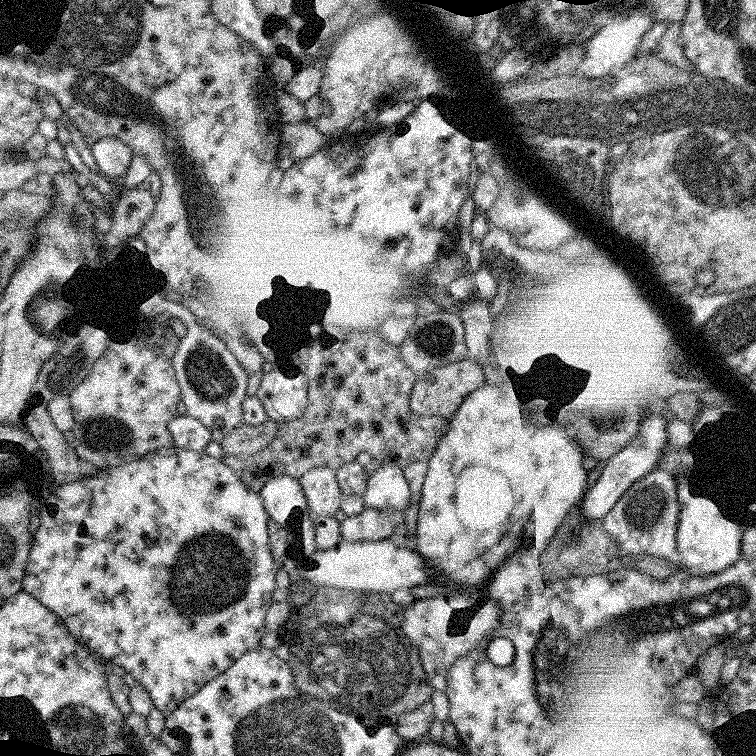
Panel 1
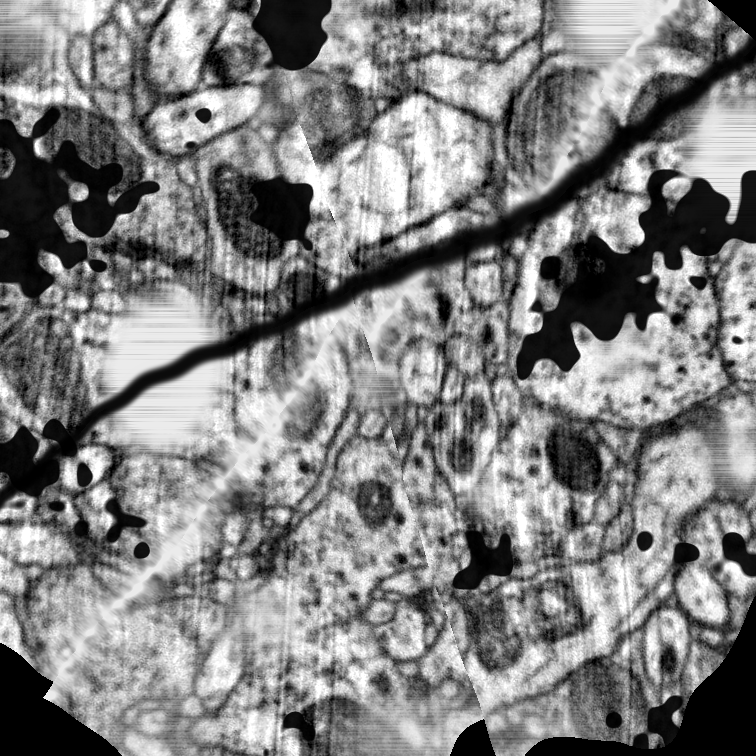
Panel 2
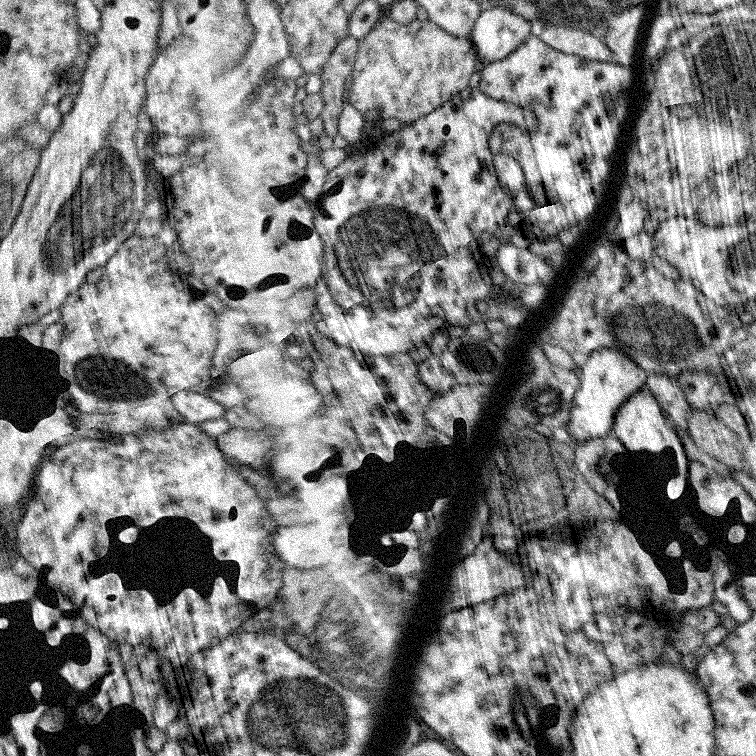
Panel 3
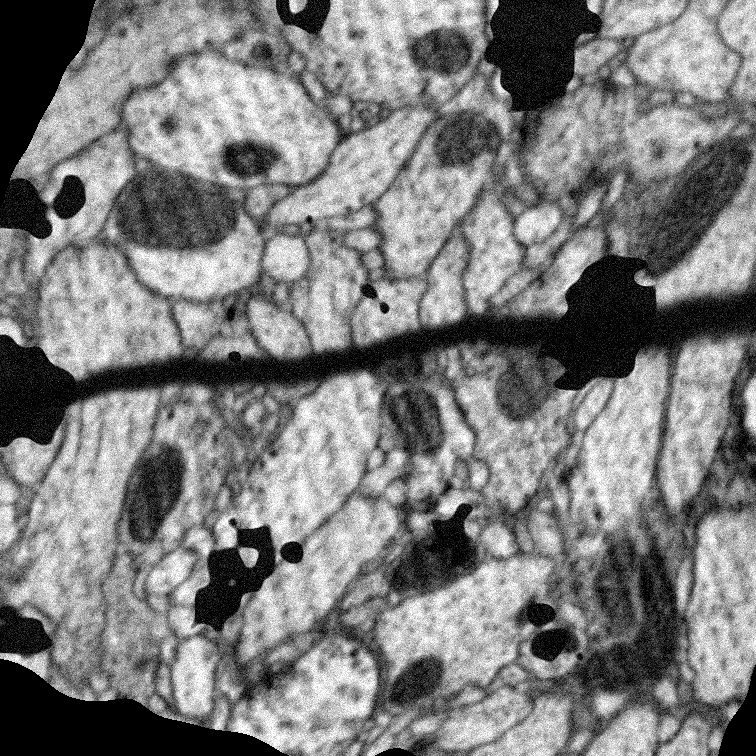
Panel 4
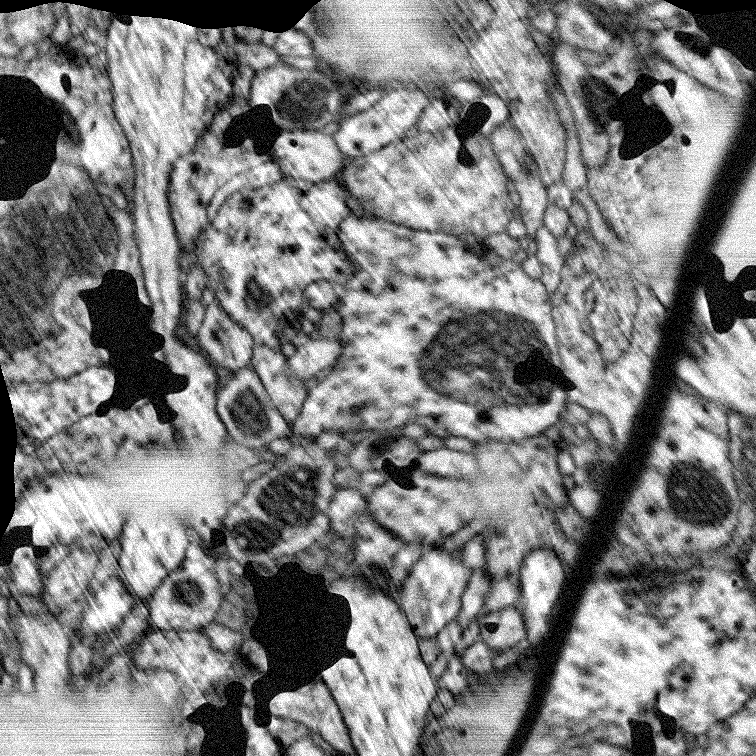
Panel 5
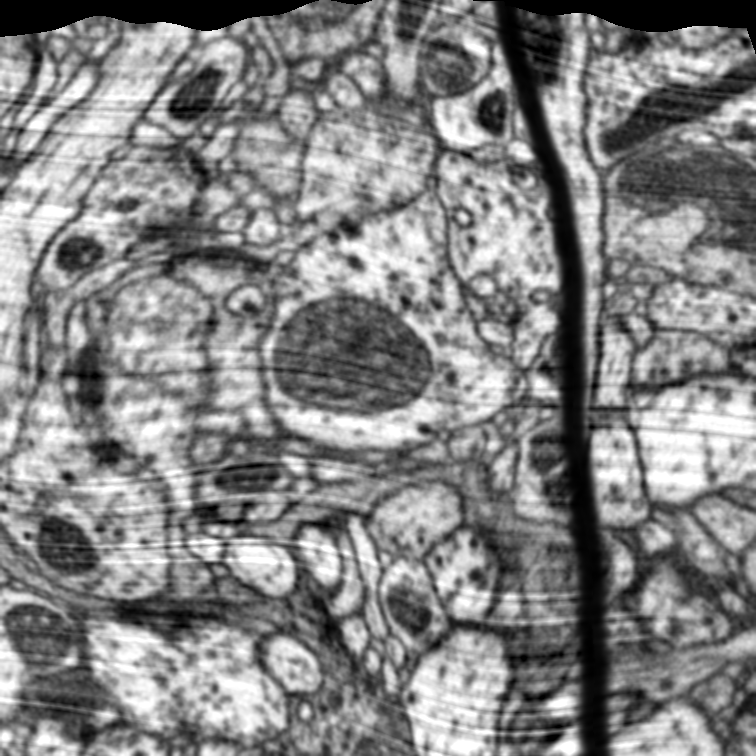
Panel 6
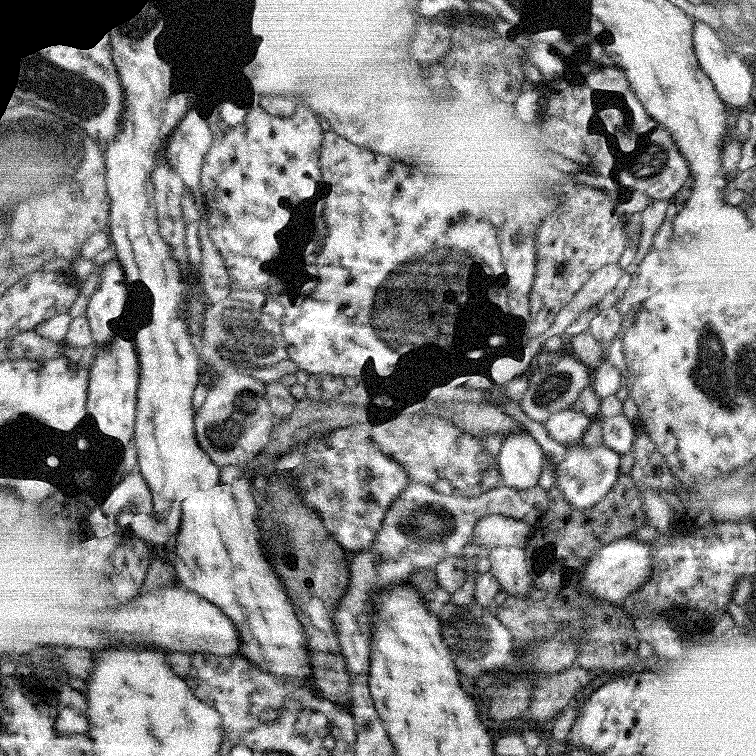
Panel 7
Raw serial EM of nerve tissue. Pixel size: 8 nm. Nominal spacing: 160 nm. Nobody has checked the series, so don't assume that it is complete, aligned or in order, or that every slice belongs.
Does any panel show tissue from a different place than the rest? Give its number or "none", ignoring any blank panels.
4

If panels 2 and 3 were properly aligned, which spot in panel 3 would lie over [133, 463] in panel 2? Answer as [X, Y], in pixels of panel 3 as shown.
[462, 76]

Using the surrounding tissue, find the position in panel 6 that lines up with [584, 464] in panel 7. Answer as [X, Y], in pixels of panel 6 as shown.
[254, 556]

